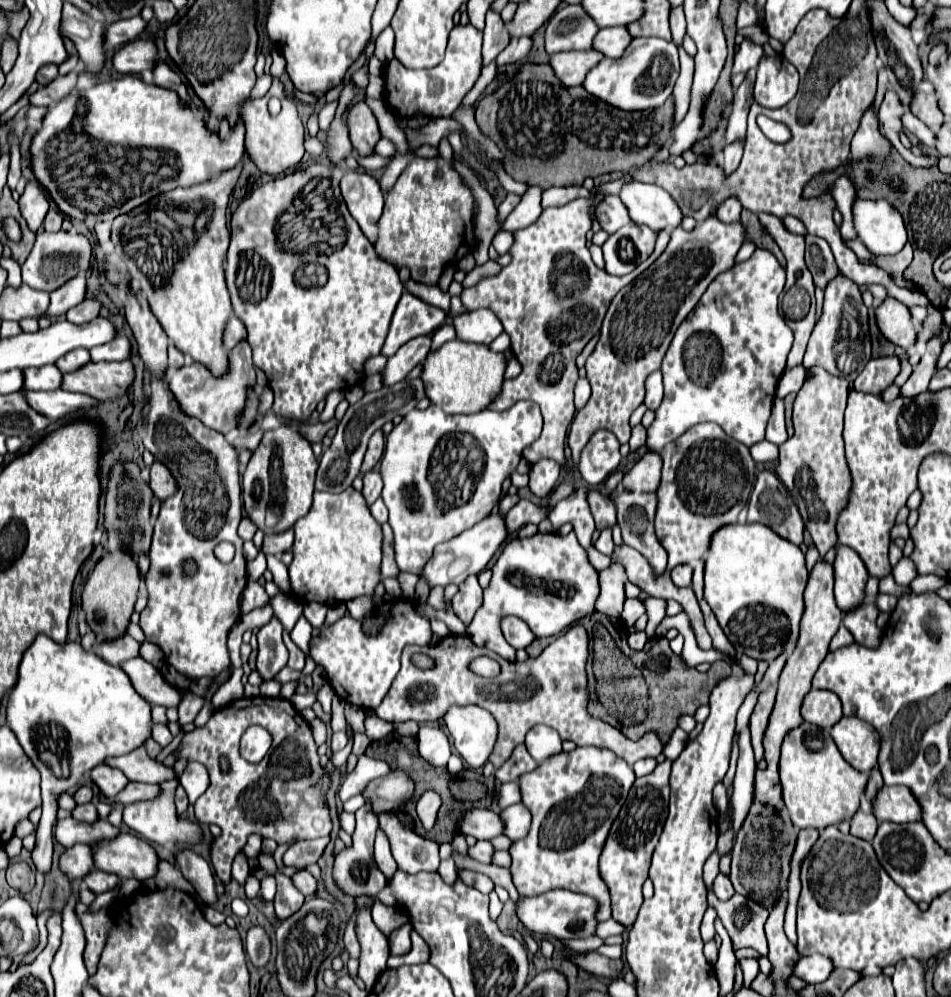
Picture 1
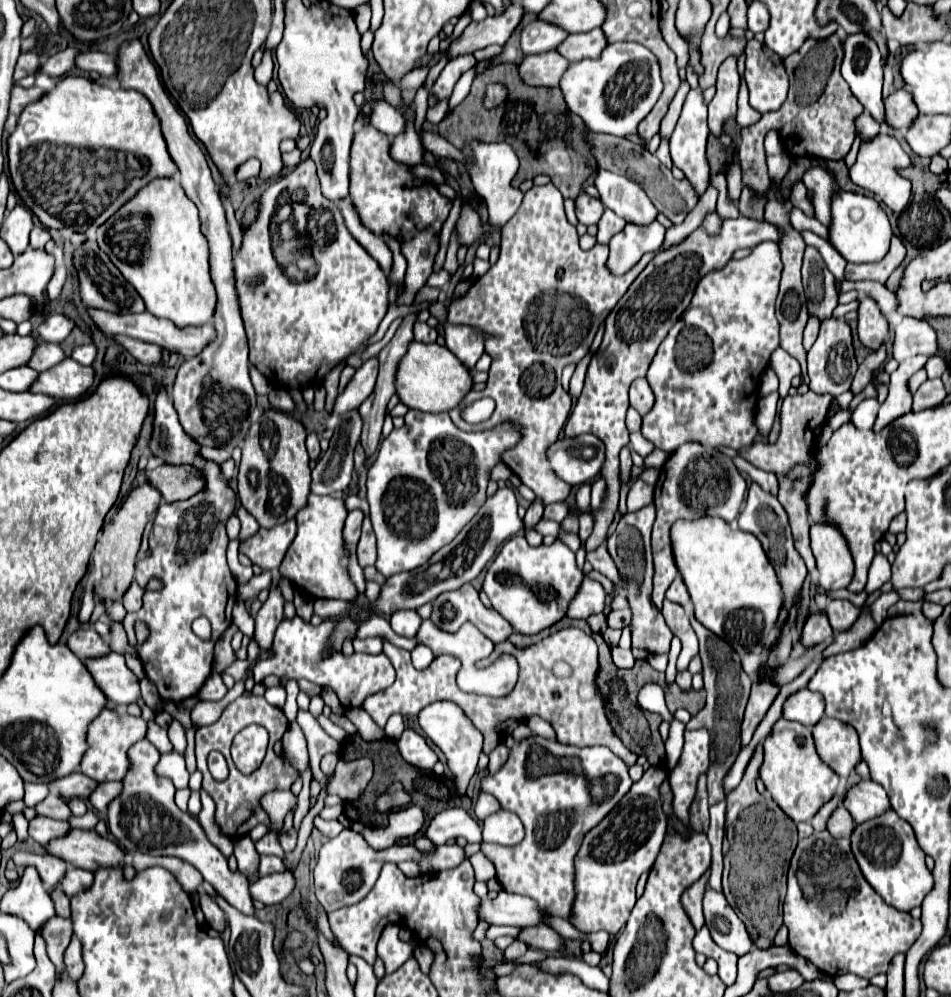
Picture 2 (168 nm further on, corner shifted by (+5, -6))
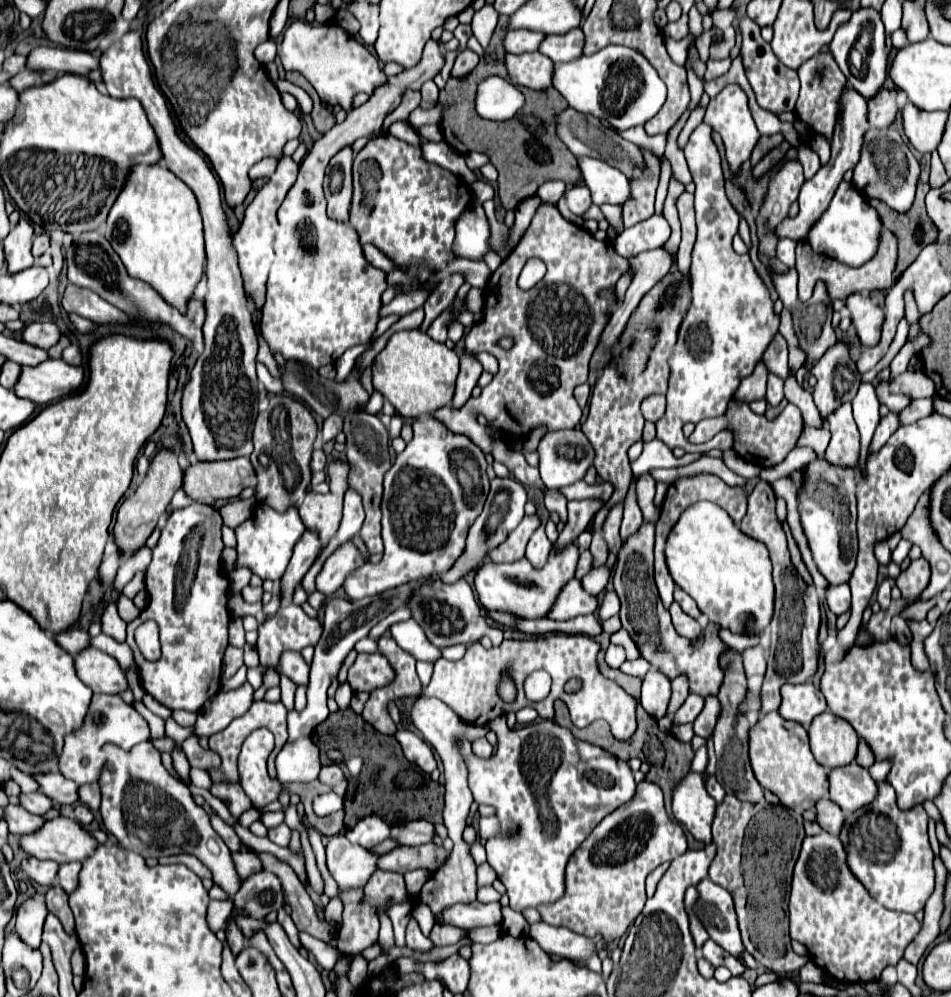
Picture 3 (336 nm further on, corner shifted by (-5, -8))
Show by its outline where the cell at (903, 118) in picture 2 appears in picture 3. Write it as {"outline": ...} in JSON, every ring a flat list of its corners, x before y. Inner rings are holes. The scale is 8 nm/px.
{"outline":[[878,90,876,96,868,98,868,124,872,128,888,128,900,110,896,90]]}

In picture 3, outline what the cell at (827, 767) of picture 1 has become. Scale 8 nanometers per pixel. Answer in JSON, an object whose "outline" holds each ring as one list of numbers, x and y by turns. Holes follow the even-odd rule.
{"outline":[[768,712,750,728,748,734,748,754,754,776,760,786,774,792,784,806,808,810,814,808,814,802,818,798,826,796,828,770,814,762,806,730,798,722,788,722,778,712]]}

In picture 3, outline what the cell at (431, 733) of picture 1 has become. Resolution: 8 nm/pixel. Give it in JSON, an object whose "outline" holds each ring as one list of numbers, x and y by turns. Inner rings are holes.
{"outline":[[400,730,400,732,396,732,394,736,396,736,396,740,400,742,406,760,414,762,414,764,416,764,422,772,426,772,426,774,430,774,430,772,436,768,434,754,432,754,430,746,428,746,420,736,416,736,414,732,408,732,408,730]]}

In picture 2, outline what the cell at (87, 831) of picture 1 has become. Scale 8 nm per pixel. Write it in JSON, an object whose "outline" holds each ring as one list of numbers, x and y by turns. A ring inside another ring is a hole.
{"outline":[[38,816,34,820,30,820,30,836,40,842,42,846,46,846,50,840,56,838,64,838,70,832,70,824,64,820,54,820,54,818,46,818,46,816]]}

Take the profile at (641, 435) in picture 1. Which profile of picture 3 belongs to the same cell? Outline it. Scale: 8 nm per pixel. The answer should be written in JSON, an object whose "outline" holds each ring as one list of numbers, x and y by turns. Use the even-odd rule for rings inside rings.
{"outline":[[632,482,628,494,626,494,626,500,624,500,624,520,622,520,622,528,620,528,620,536,622,540,626,542,632,534,638,532,638,528,642,526,642,512,636,504,636,498,634,498,634,490,636,490,636,482]]}

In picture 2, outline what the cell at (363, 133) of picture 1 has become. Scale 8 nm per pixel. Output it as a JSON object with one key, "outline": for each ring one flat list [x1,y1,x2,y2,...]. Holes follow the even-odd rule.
{"outline":[[364,124,356,134,352,142,350,152,350,196,360,212,360,218,364,220,364,226,370,228,376,234,388,232,396,240,400,240,400,228,406,218,410,218,418,228,426,228,434,224,434,230,440,230,440,224,448,218,448,212,452,208,452,202,438,194,434,186,422,186,408,190,404,184,412,178,408,172,408,166,398,164,388,154,390,140,382,132,378,132,372,124]]}

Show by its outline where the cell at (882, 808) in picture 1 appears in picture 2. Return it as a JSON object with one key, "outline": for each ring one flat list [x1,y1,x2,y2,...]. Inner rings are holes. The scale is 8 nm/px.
{"outline":[[862,780,858,782,844,798,842,802,846,810,854,816,858,824,882,816,886,810,890,810,890,798,886,790,876,784,874,780]]}

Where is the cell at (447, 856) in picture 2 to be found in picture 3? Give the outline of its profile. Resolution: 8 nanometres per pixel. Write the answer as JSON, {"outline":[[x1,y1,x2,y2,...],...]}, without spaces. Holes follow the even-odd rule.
{"outline":[[434,844,398,846,378,858,378,870,390,870,390,872,404,874,414,868,426,868,434,872,444,862,446,854,448,852,444,848,436,848]]}

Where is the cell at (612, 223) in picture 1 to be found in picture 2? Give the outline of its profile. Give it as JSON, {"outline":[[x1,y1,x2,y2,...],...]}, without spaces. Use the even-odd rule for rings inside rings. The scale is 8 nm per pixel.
{"outline":[[584,192,576,198,576,216,578,216,580,224,596,226,600,222,602,214,604,214,604,204,600,202,600,198,592,198]]}

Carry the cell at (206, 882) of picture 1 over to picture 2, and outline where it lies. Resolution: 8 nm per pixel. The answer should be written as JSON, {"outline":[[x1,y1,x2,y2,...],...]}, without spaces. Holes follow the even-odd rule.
{"outline":[[198,890,198,894,200,894,200,908,202,908,204,916,206,916,208,926,214,928,214,930,218,930,218,932,222,932,224,926,226,926,224,912,220,910,220,906,204,890]]}

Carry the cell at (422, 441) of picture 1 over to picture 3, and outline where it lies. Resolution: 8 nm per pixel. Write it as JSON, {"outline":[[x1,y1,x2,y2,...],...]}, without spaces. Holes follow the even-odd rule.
{"outline":[[434,418,416,420,412,428,412,442,384,474,384,558,378,564,360,566,346,576,342,588,350,600,362,600,406,582,448,572,462,556,468,528,482,512,490,490,484,452,470,438,450,434]]}

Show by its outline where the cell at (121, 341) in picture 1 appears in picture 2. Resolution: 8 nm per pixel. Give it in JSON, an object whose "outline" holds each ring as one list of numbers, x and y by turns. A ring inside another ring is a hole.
{"outline":[[78,346,78,348,74,348,74,352,70,356,84,366,92,366,96,360,96,354,98,354,96,346]]}

